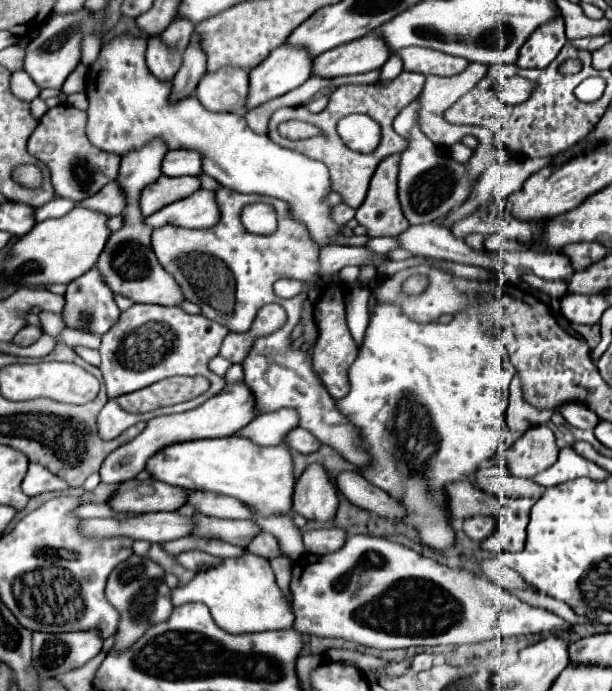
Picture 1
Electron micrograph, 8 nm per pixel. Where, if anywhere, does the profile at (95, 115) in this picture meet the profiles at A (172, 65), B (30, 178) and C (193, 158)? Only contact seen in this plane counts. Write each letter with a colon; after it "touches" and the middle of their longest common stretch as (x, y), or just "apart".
A: touches (149, 68)
B: apart
C: touches (195, 150)

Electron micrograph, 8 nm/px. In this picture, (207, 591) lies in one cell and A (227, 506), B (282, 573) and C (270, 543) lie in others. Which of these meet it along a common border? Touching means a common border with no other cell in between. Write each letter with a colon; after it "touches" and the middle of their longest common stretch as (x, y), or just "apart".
A: apart
B: touches (277, 583)
C: touches (257, 554)

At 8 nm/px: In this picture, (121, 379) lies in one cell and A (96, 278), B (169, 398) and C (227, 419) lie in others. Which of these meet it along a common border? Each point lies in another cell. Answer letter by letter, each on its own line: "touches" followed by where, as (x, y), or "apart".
A: touches (113, 325)
B: touches (185, 375)
C: touches (188, 410)

